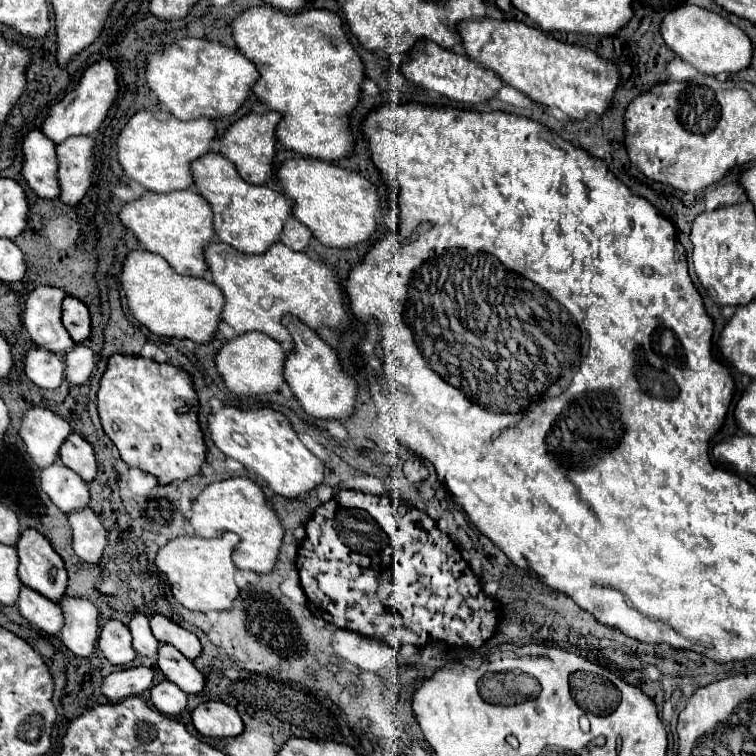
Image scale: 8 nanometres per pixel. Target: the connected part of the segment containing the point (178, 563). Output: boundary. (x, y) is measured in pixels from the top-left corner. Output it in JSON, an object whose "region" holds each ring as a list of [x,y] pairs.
{"region":[[[224,533],[216,539],[200,539],[182,535],[170,539],[164,547],[158,549],[156,567],[166,575],[174,599],[190,611],[224,611],[232,607],[232,601],[238,597],[238,587],[234,583],[234,563],[230,553],[238,543],[238,535]]]}

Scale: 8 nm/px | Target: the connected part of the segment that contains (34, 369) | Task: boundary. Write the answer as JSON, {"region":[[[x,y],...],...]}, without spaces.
{"region":[[[34,347],[26,353],[24,373],[42,389],[56,389],[64,379],[64,363],[56,353]]]}

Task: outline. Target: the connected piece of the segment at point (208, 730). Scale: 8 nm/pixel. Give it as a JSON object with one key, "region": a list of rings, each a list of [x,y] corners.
{"region":[[[208,701],[192,711],[192,723],[204,737],[236,737],[242,733],[238,711],[222,701]]]}

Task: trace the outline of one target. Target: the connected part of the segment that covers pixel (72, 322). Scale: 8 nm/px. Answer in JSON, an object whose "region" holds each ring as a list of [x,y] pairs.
{"region":[[[66,297],[62,303],[62,325],[76,343],[82,343],[90,335],[88,307],[76,297]]]}

